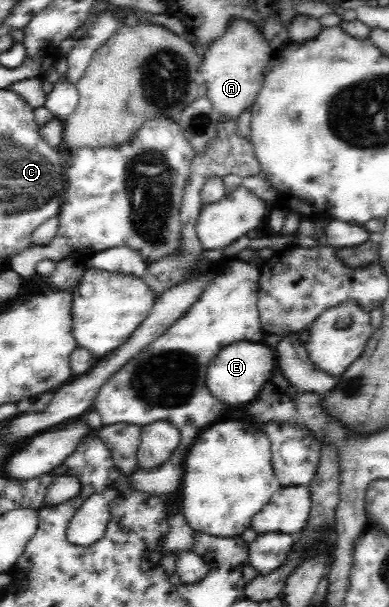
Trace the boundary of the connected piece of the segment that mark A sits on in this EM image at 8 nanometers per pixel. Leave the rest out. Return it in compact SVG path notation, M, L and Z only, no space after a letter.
M232 19L226 31L211 41L199 68L200 82L206 83L207 97L213 108L226 118L237 119L244 108L251 107L262 87L265 69L272 60L274 50L263 37L260 27L245 19Z

